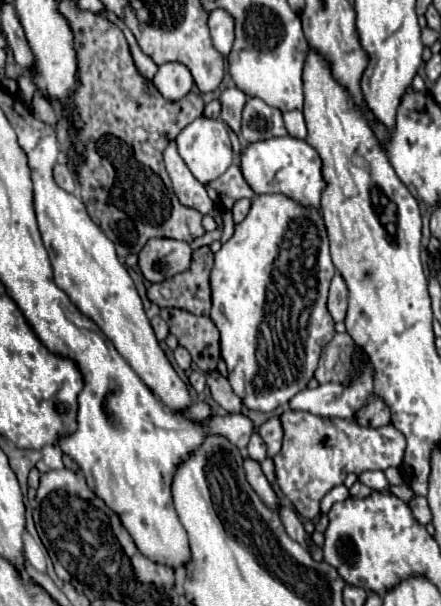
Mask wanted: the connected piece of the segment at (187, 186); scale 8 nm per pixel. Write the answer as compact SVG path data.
M170 142L170 146L164 152L164 162L166 162L166 170L168 176L172 180L172 188L174 194L178 196L180 204L186 208L194 208L202 214L218 214L218 208L214 208L214 202L210 200L210 196L206 194L204 184L200 184L192 172L188 170L188 166L184 164L184 160L180 158L176 144Z

